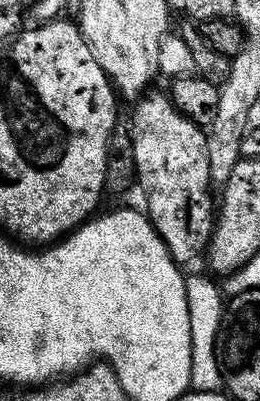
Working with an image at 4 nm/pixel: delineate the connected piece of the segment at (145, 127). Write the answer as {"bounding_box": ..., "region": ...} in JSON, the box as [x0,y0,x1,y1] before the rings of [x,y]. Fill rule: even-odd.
{"bounding_box":[134,95,216,266],"region":[[[169,95],[149,96],[134,112],[136,184],[139,189],[142,187],[146,199],[144,211],[150,217],[150,225],[160,234],[174,262],[184,266],[207,249],[214,233],[216,200],[210,197],[207,133],[203,125],[194,124],[180,114]]]}

